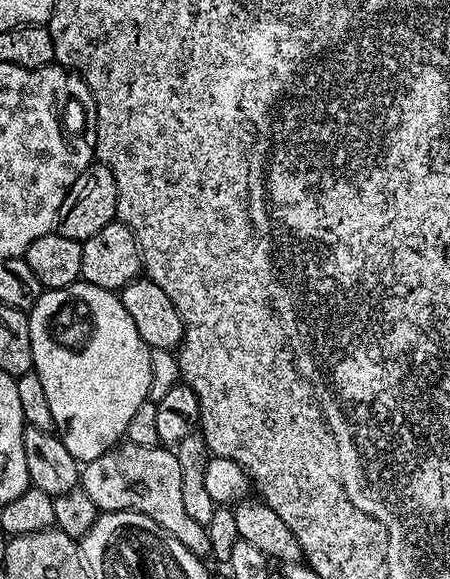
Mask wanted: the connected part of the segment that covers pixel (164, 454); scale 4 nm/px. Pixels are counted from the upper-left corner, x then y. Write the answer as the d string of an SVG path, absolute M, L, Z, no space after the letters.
M122 443L99 455L99 459L84 462L79 488L91 495L91 503L95 503L99 511L118 513L130 509L132 513L155 519L155 523L159 523L165 533L179 539L187 551L205 559L210 556L208 531L185 512L182 484L179 459L172 448Z

